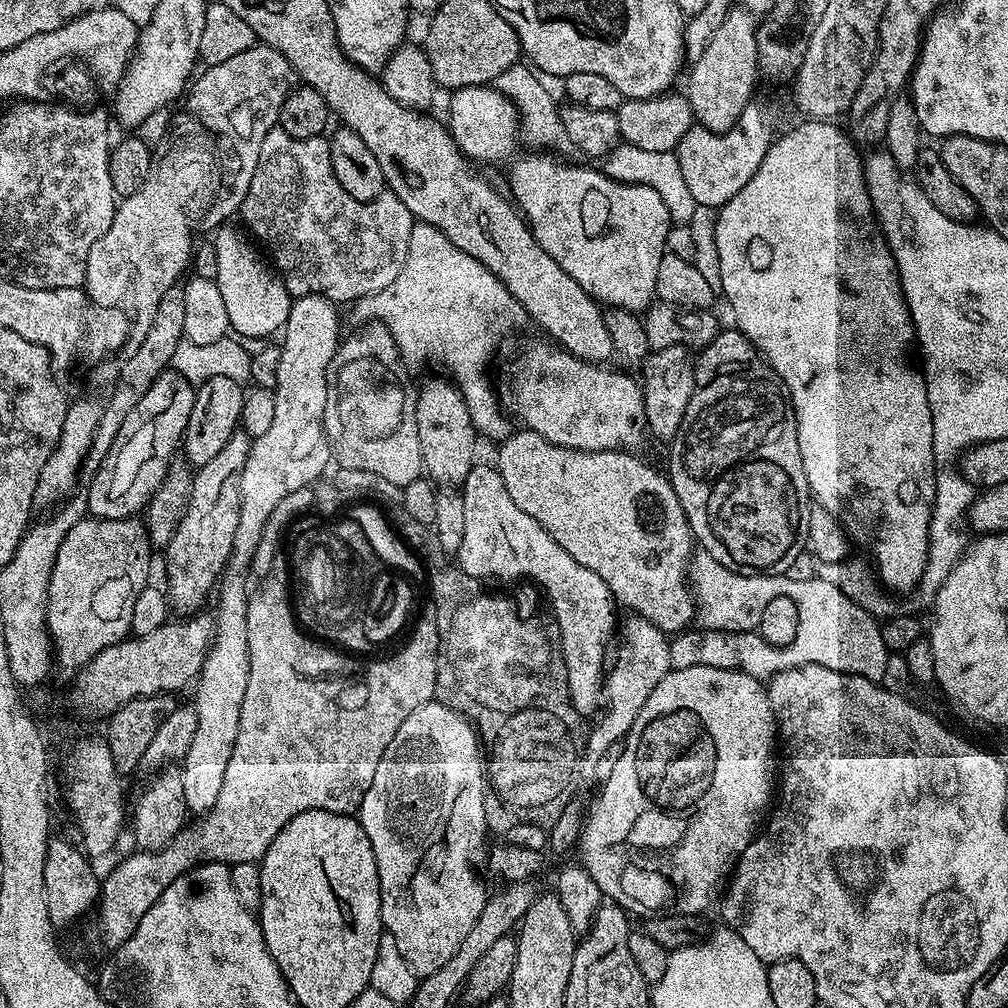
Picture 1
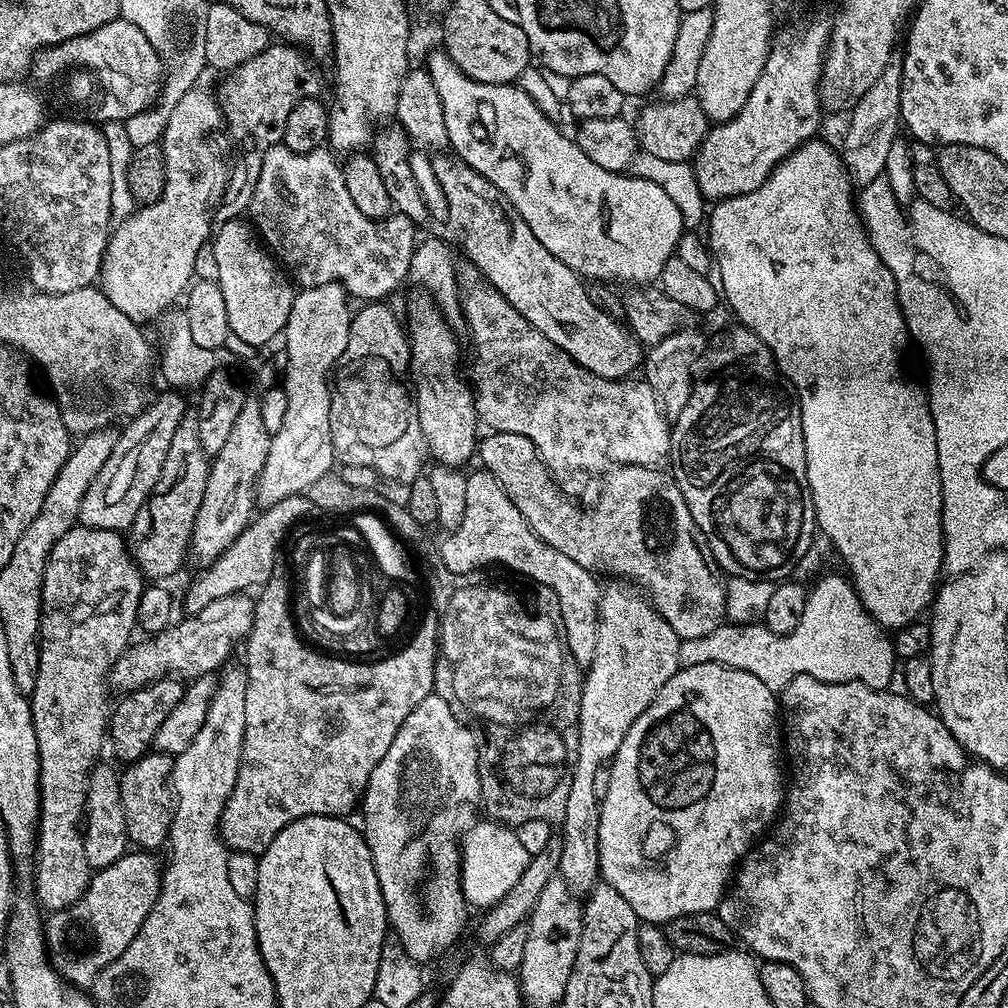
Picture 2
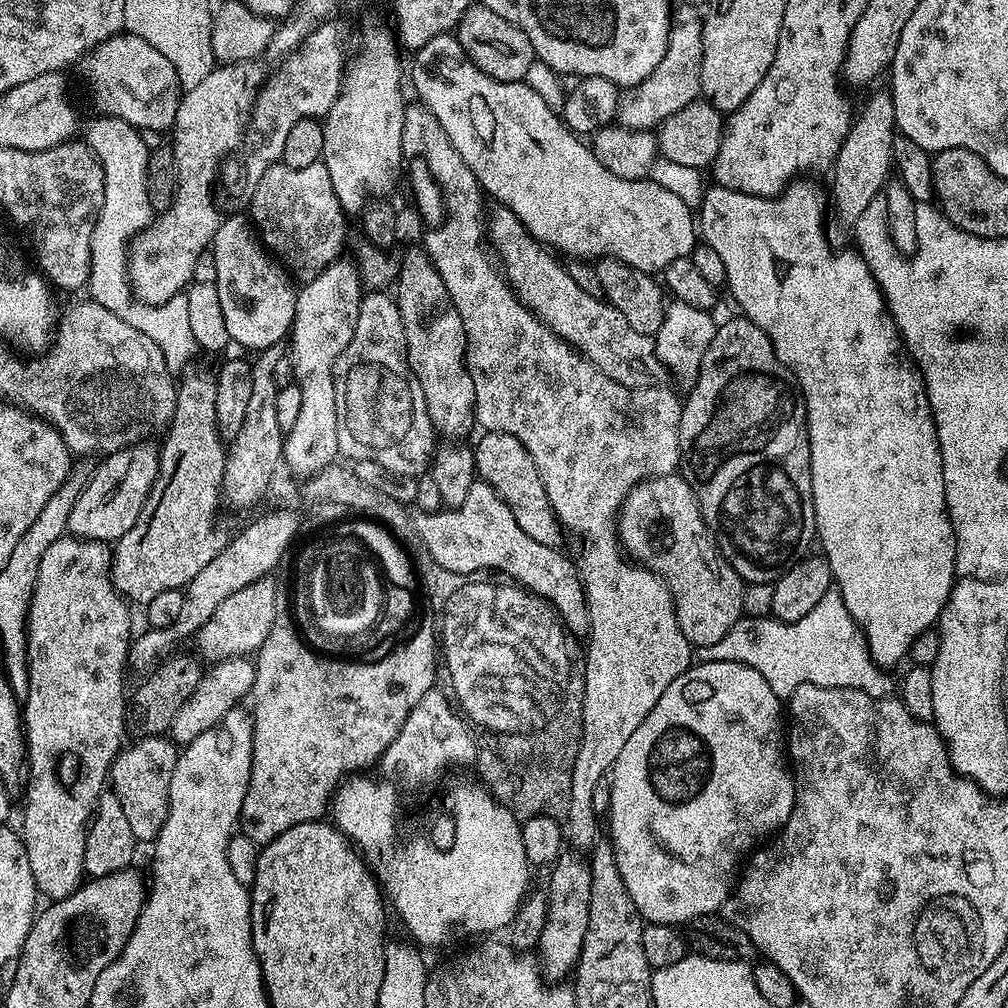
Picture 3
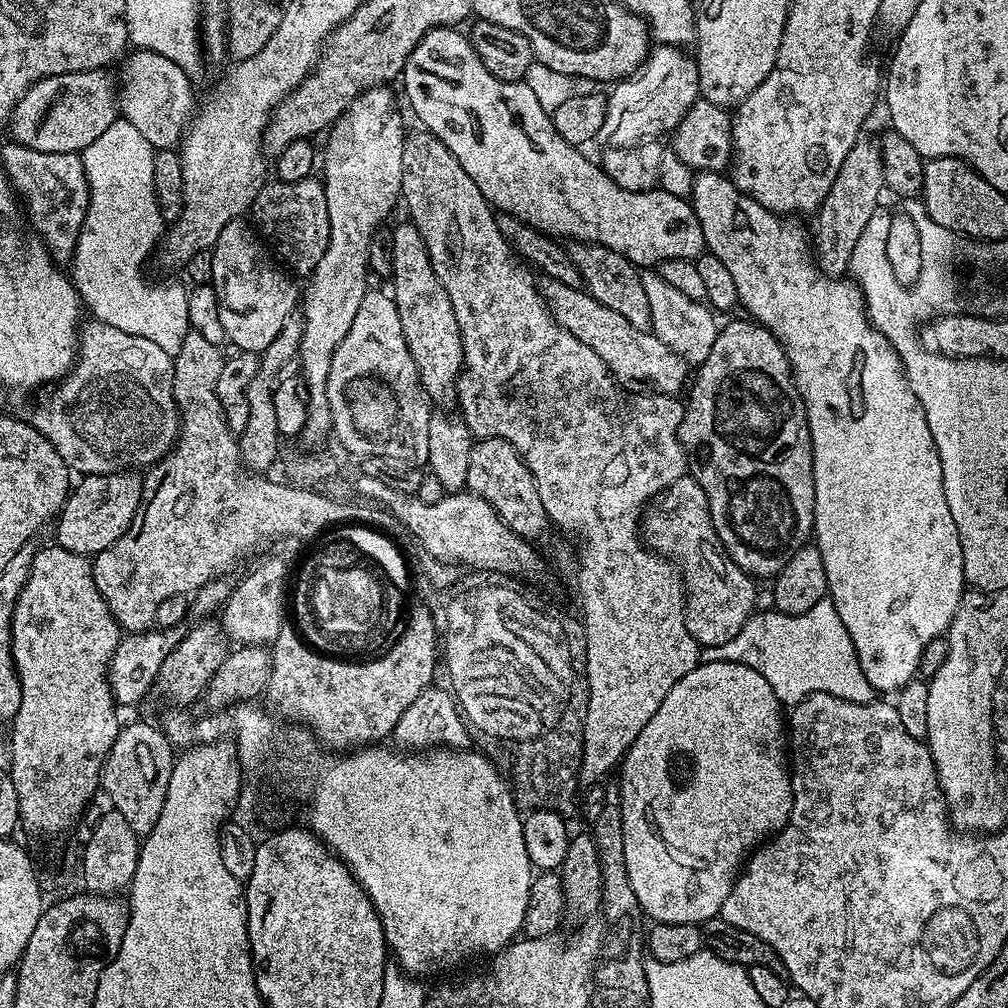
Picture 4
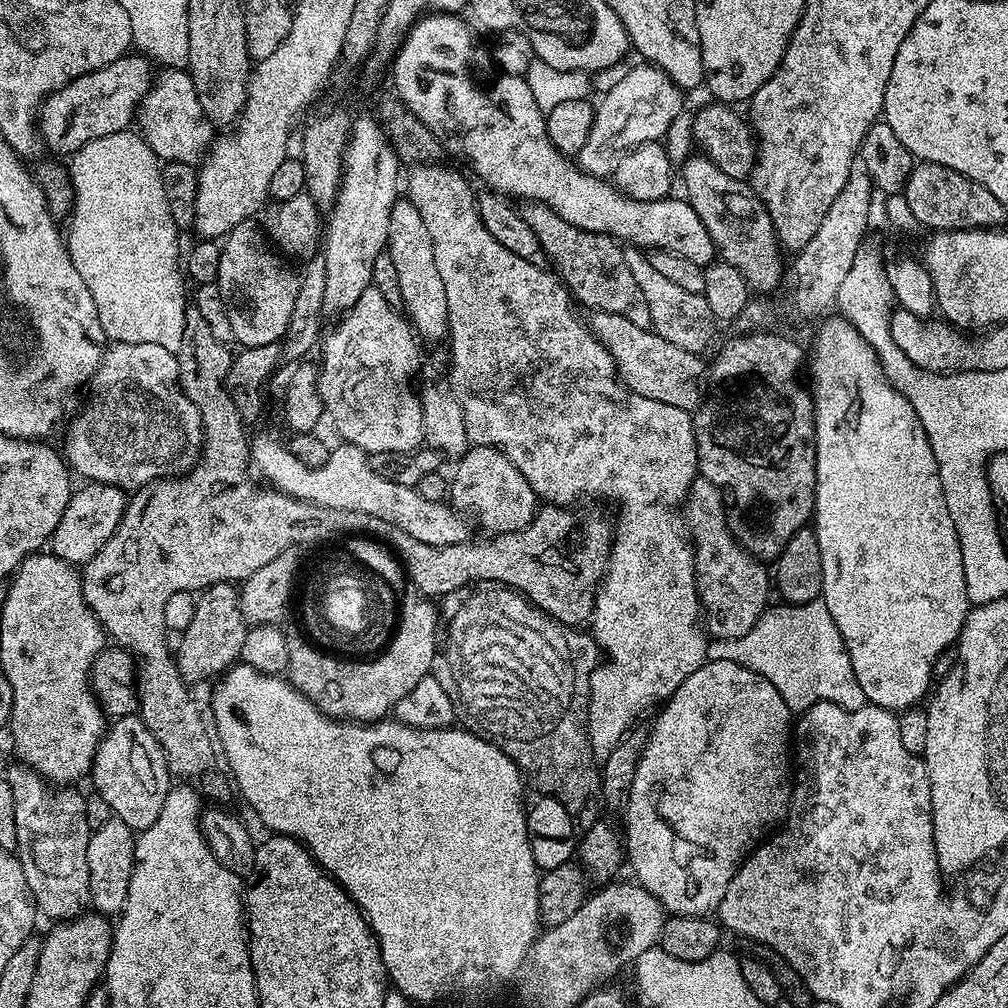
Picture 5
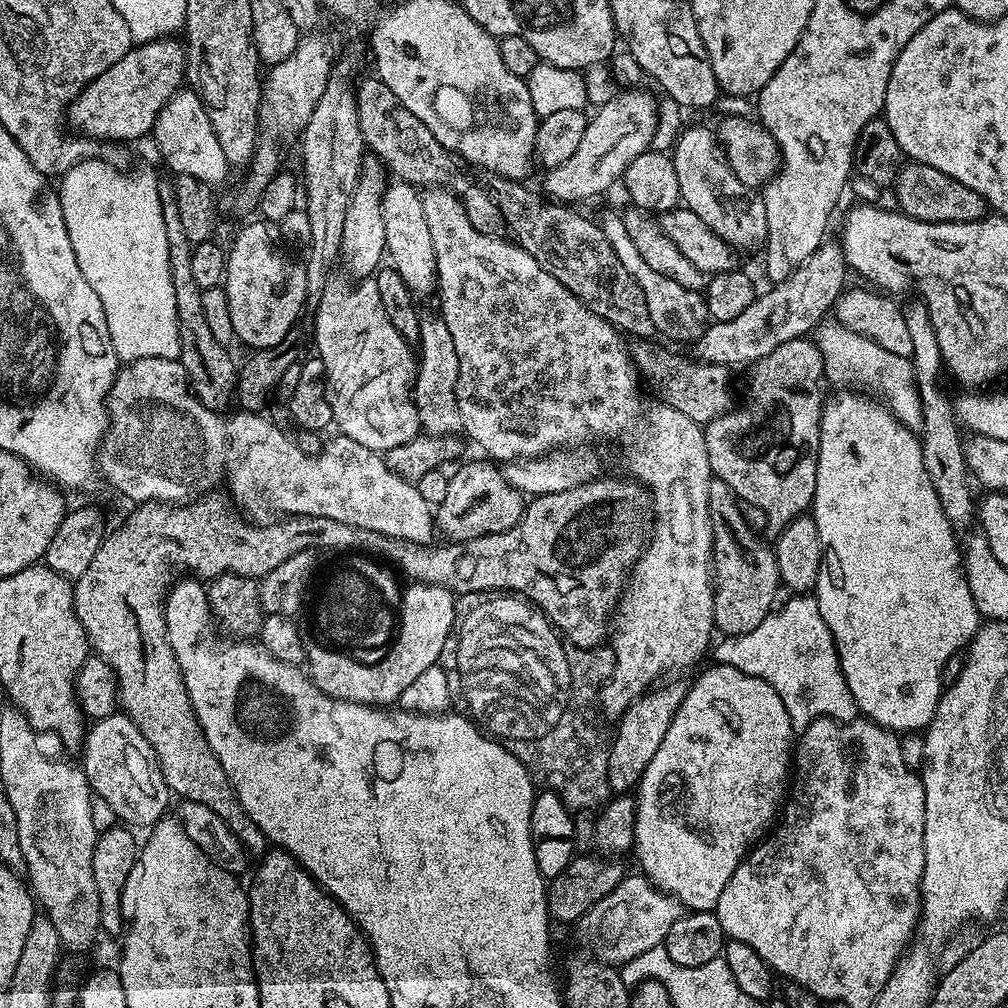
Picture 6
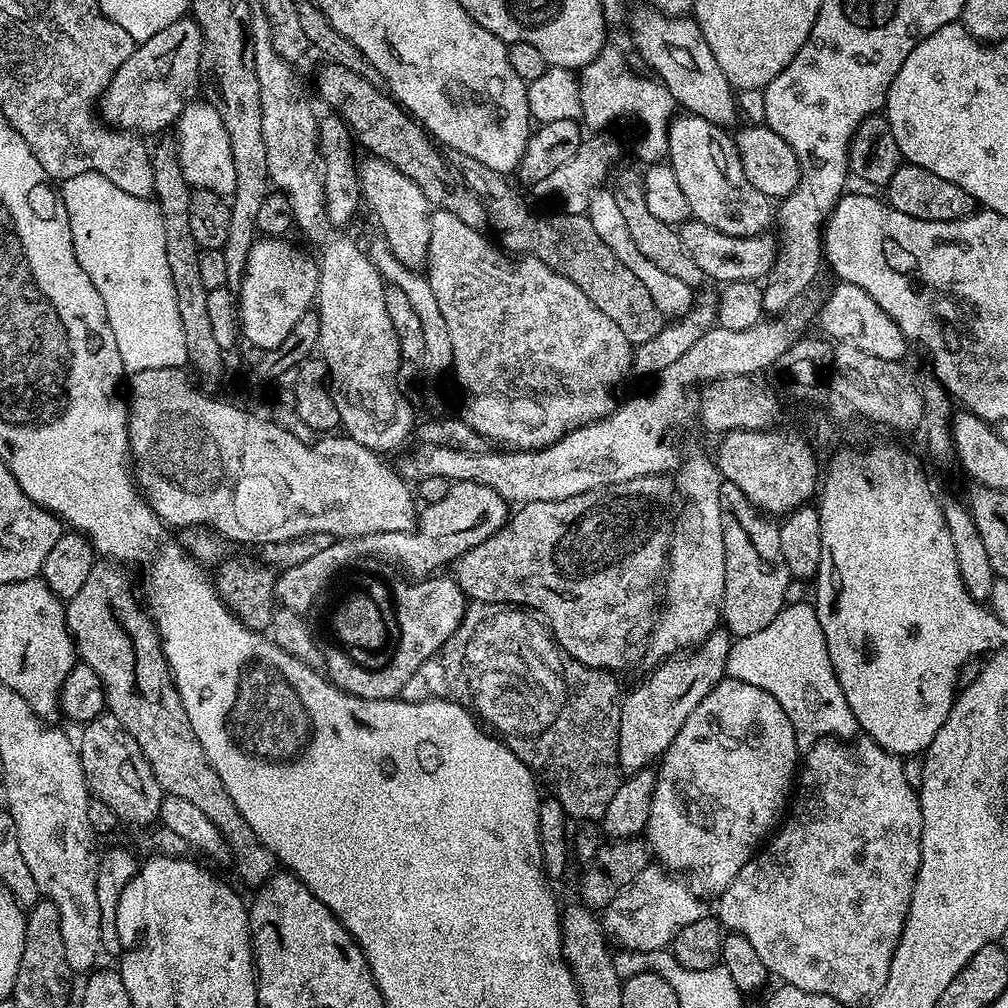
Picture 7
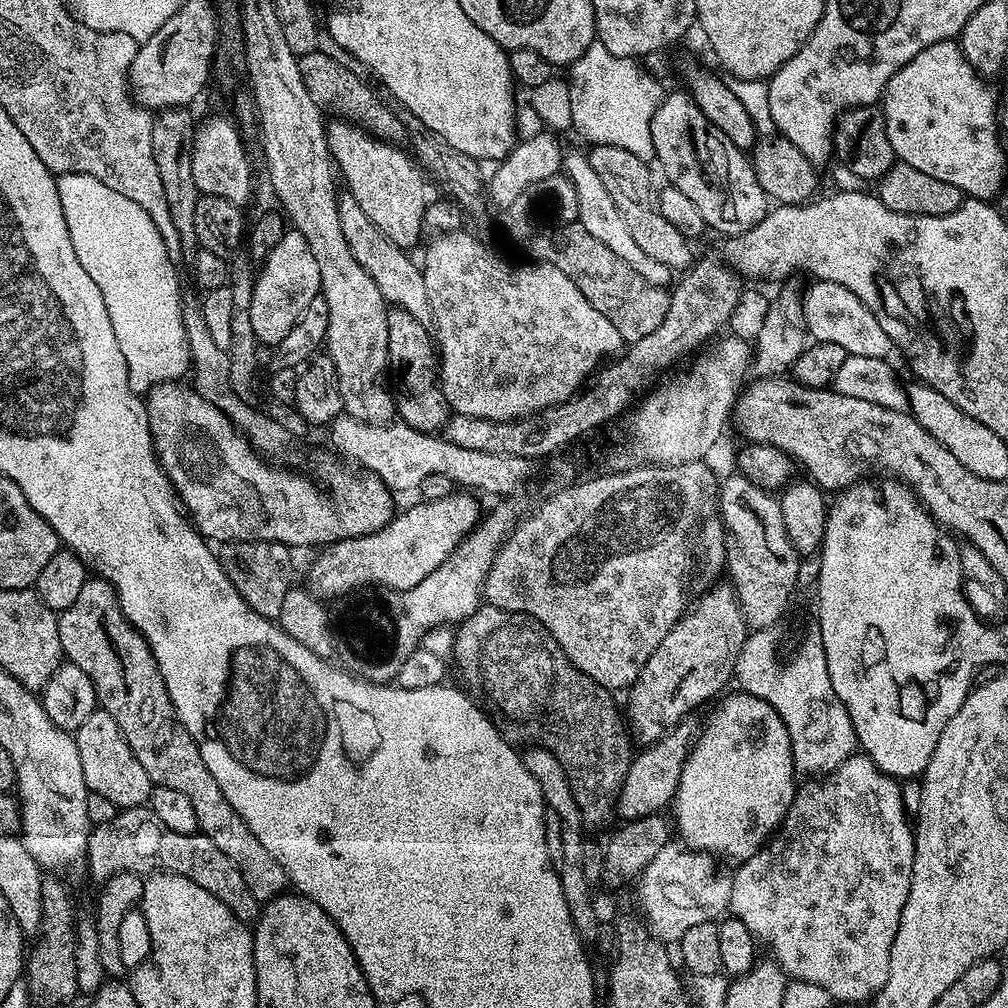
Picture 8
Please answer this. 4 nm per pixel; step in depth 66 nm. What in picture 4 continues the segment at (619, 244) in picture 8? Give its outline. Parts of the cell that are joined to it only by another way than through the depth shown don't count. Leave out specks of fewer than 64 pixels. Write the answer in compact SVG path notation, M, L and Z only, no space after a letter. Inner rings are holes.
M644 270L640 272L640 281L646 290L648 309L652 318L651 332L658 338L658 342L666 342L670 350L674 350L690 366L699 366L706 362L710 350L714 350L716 333L718 331L717 317L707 303L686 298L679 290L674 290L670 282L660 277L659 271Z

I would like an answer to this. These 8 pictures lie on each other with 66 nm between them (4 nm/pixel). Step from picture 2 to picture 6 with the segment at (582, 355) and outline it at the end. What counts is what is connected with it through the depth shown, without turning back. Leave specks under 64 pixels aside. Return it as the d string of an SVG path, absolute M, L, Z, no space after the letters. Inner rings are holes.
M636 342L631 345L630 355L635 371L653 388L655 395L674 410L682 410L686 418L698 425L709 424L733 407L732 392L728 389L729 369L723 364L706 364L695 358L687 360L676 352L655 348L652 342Z

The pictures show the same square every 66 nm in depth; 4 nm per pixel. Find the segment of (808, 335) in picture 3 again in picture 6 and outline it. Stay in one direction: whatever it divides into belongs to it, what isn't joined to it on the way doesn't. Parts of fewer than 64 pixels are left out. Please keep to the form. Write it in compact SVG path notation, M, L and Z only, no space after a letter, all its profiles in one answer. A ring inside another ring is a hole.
M688 128L679 133L670 152L674 162L674 174L678 174L678 190L683 207L690 209L718 238L722 238L734 250L756 248L768 239L762 226L748 228L748 196L750 189L738 182L738 174L730 170L724 159L724 149L718 143L715 131L708 128ZM844 396L841 400L829 399L820 412L818 478L810 514L818 526L818 538L822 542L824 557L820 563L814 595L818 602L818 610L822 610L826 626L830 626L842 674L846 678L846 686L850 686L850 694L854 694L859 715L863 719L872 720L878 726L887 728L889 732L916 734L927 729L938 710L942 685L945 683L944 667L951 662L952 655L959 648L960 651L967 649L972 643L973 636L981 626L982 617L978 606L974 606L968 579L964 576L962 544L961 541L956 541L958 532L947 520L939 502L938 490L934 488L934 482L926 470L921 437L917 433L915 436L894 413L887 412L883 408L885 405L880 404L875 404L872 400L859 400L856 396Z

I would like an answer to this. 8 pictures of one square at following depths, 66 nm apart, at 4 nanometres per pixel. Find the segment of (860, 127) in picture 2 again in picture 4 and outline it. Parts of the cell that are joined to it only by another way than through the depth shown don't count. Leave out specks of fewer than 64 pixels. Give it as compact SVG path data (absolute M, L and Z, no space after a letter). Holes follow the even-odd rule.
M861 138L856 141L850 154L846 154L842 170L838 170L834 186L830 186L830 194L826 194L814 216L814 259L825 276L840 278L848 272L850 254L854 254L854 246L862 229L866 227L866 222L870 222L870 214L874 214L881 207L880 195L885 195L885 192L880 144Z

